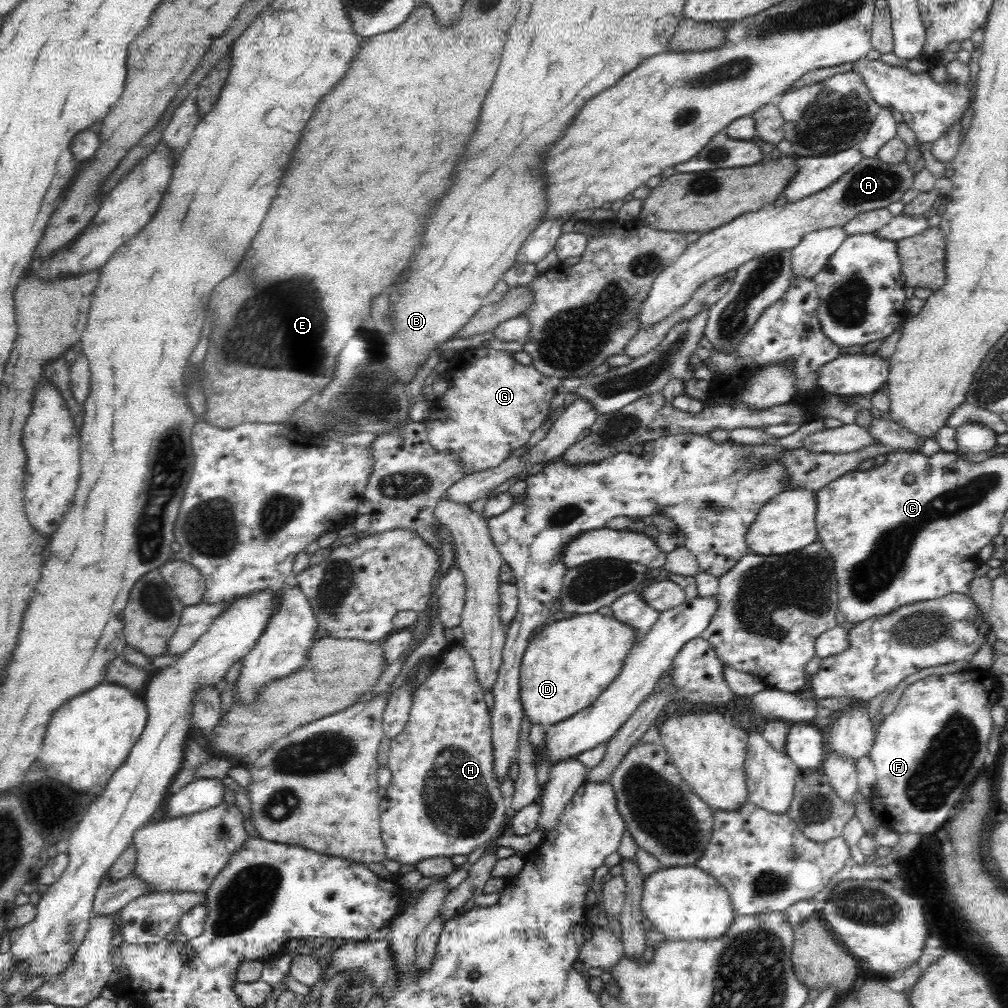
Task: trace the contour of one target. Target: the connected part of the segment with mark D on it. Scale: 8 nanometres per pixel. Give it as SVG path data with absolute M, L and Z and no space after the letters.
M598 611L550 623L530 641L520 663L523 717L547 728L588 708L622 670L636 640L634 629Z

